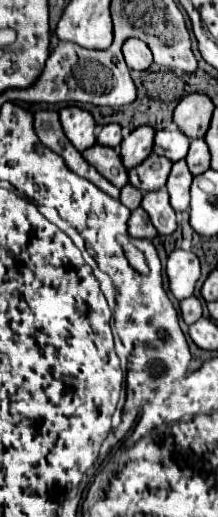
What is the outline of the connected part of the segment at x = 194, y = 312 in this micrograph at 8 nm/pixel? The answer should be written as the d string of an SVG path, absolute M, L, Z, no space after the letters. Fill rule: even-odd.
M188 297L188 299L180 301L180 313L182 313L182 319L186 321L186 325L192 325L202 317L202 305L196 297Z

